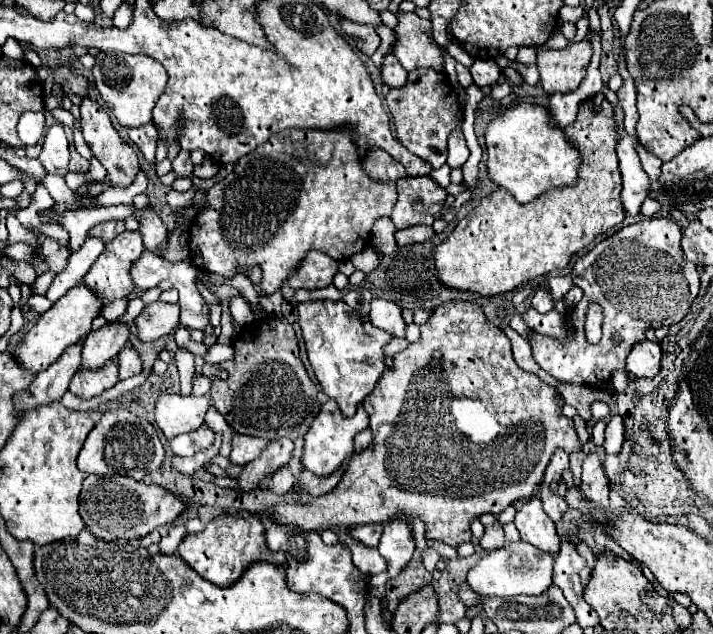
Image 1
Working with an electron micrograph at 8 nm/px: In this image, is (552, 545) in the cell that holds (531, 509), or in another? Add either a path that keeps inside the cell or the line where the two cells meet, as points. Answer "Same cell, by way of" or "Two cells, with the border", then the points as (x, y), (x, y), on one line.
Same cell, by way of (537, 527)

